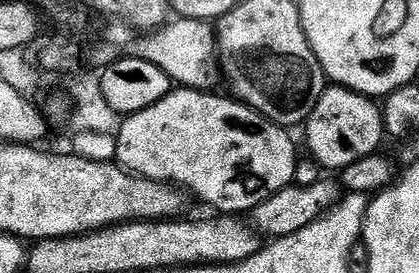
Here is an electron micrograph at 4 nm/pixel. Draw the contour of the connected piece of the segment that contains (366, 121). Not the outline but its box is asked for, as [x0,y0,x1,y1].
[304,86,384,170]

